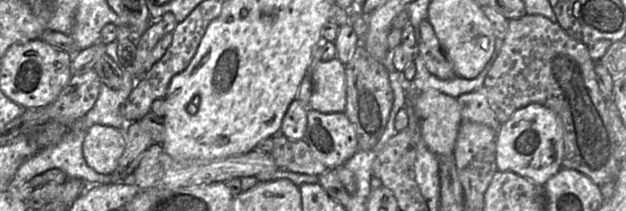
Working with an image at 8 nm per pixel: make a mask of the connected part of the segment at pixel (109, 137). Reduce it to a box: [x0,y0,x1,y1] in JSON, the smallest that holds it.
[83,126,126,175]

